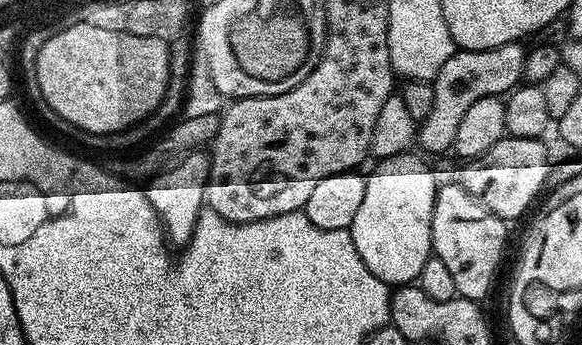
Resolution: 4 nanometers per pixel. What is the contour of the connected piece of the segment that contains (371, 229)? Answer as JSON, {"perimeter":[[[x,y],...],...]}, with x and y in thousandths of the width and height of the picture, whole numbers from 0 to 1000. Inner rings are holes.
{"perimeter":[[[699,441],[658,455],[641,493],[632,493],[624,588],[598,658],[617,751],[631,762],[631,786],[670,832],[715,817],[727,762],[744,742],[741,623],[747,612],[754,522],[734,470],[710,452]]]}

